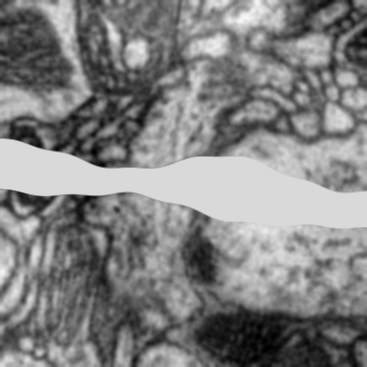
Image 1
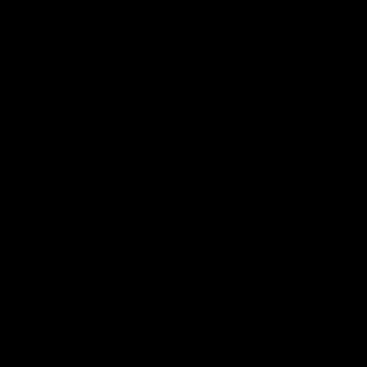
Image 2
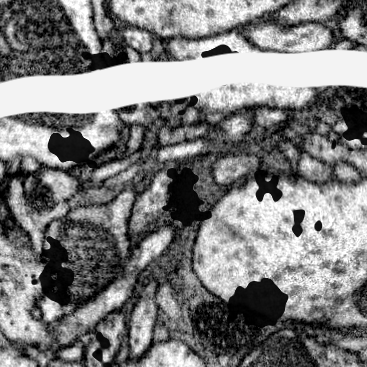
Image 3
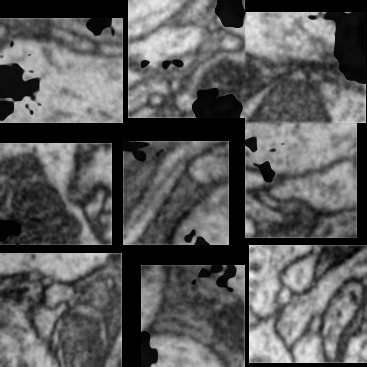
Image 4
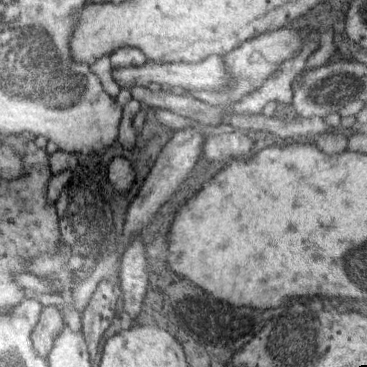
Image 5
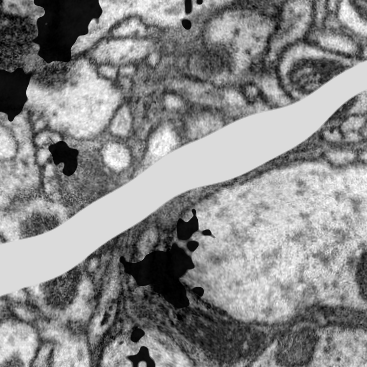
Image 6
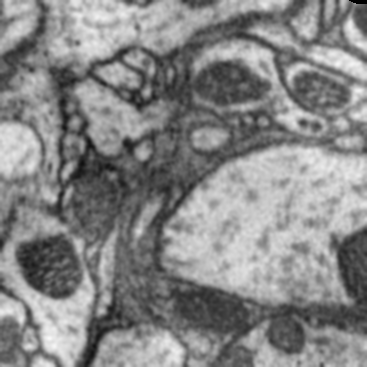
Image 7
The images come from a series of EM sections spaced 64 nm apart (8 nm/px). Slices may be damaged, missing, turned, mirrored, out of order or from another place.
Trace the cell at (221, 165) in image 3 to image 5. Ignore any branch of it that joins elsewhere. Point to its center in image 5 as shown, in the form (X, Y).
(218, 148)

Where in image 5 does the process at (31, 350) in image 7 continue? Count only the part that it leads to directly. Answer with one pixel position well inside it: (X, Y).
(51, 322)

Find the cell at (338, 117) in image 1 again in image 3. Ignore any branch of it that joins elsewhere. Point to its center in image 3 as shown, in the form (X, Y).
(344, 173)

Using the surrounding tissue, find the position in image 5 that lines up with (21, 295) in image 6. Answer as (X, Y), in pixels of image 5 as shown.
(15, 278)

